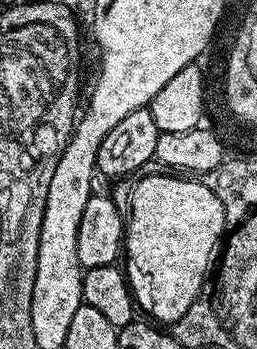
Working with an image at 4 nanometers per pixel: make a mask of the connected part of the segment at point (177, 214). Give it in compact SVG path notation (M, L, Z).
M162 173L142 176L139 181L132 186L129 198L124 242L125 257L128 257L125 272L136 306L151 315L149 317L154 322L172 325L183 317L206 286L205 279L210 276L216 251L227 229L224 205L211 187L199 179Z

